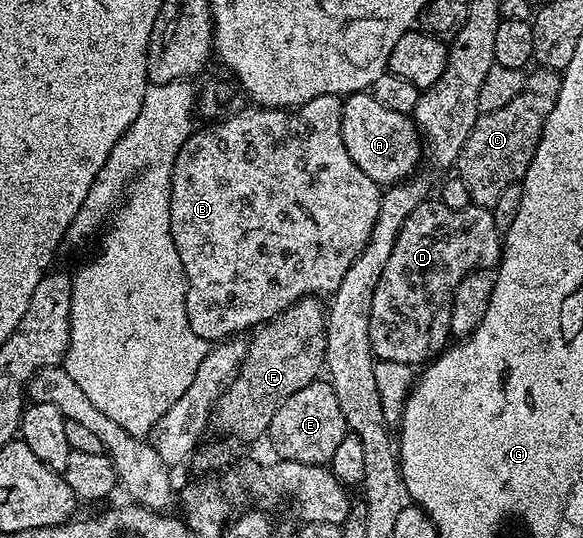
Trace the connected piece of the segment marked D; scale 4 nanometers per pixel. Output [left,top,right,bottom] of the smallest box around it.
[369,200,503,368]

